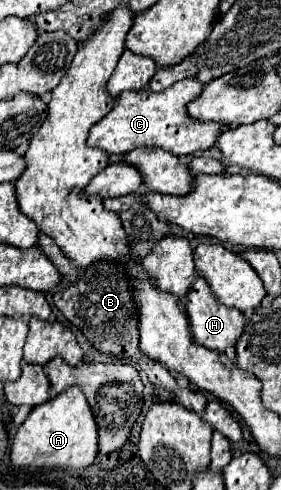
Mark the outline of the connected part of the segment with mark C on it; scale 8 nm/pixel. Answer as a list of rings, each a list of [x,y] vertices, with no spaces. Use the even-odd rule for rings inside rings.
[[[185,78],[159,94],[149,90],[123,92],[117,98],[115,108],[91,128],[87,144],[95,148],[103,148],[113,156],[123,156],[141,146],[157,146],[175,156],[205,152],[215,146],[217,138],[227,126],[221,122],[201,122],[187,114],[187,104],[193,102],[201,92],[203,92],[203,84],[191,78]]]

